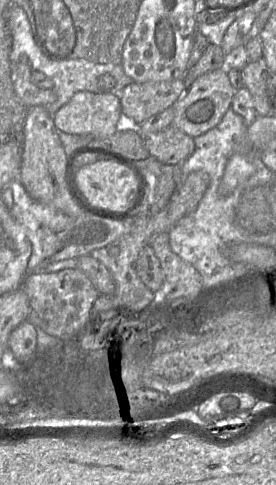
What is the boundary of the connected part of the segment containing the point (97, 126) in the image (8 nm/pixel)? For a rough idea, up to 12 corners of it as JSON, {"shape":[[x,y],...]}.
{"shape":[[77,92],[52,116],[58,131],[108,137],[120,98]]}

